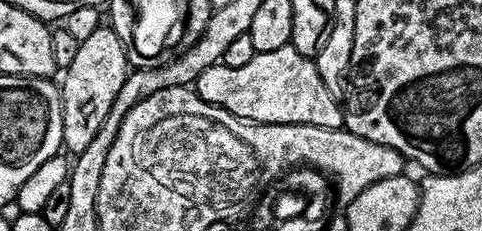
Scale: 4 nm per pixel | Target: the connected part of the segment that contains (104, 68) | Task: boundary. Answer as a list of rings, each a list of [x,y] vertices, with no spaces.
[[[102,24],[95,32],[91,32],[91,36],[87,36],[87,40],[79,42],[75,60],[71,60],[69,67],[60,75],[63,146],[70,155],[81,154],[83,148],[91,144],[95,132],[99,132],[99,124],[107,120],[107,112],[111,112],[113,103],[109,94],[117,94],[119,88],[123,88],[123,80],[131,69],[125,46],[126,43],[116,30]]]

